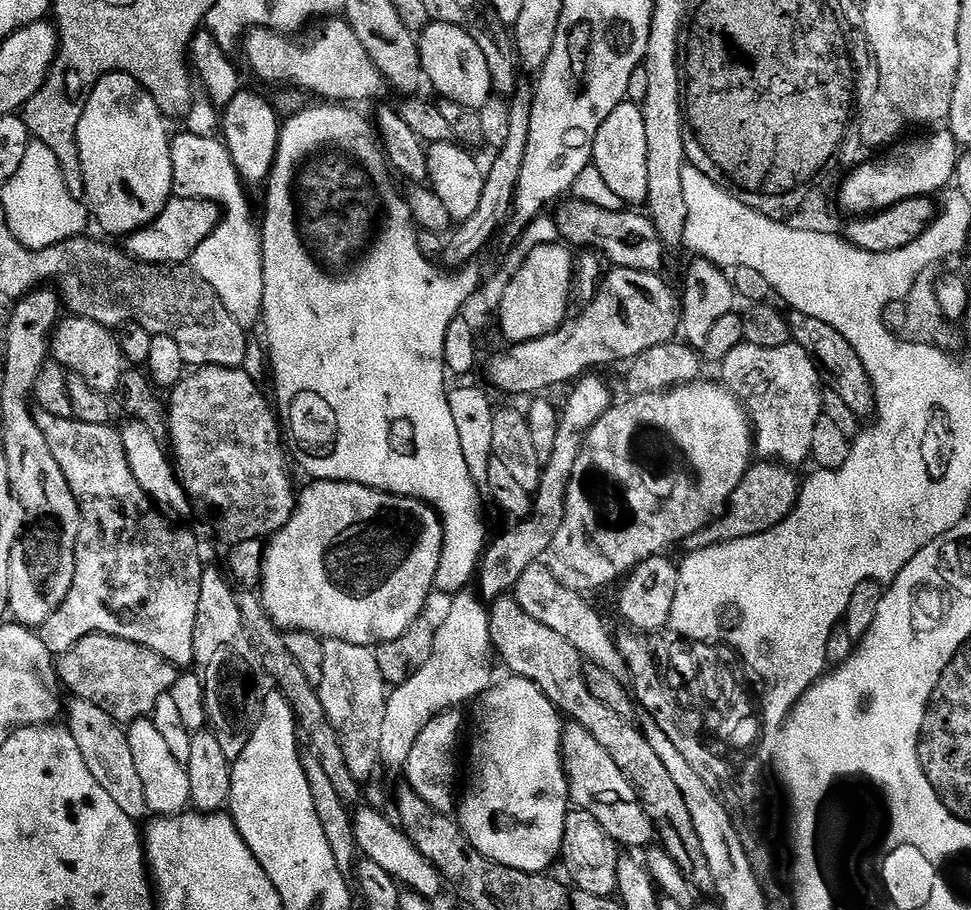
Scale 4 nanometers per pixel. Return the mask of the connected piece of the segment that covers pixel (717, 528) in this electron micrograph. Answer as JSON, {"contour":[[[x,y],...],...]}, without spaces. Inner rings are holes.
{"contour":[[[779,462],[753,463],[742,478],[738,489],[738,499],[728,501],[726,511],[704,531],[694,537],[696,548],[708,548],[711,544],[725,544],[738,538],[757,536],[778,526],[792,512],[800,499],[798,480],[791,467]],[[740,500],[740,504],[739,501]]]}

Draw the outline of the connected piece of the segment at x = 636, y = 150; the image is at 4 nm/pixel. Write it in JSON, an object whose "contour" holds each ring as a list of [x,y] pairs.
{"contour":[[[631,102],[619,104],[610,118],[598,130],[594,149],[594,164],[610,182],[610,188],[623,198],[625,205],[640,206],[648,199],[650,190],[650,156],[648,118],[643,107]]]}

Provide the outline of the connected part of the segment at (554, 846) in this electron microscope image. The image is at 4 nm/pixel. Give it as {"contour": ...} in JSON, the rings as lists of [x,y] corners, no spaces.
{"contour":[[[509,675],[508,680],[493,683],[492,687],[484,693],[482,703],[484,709],[480,712],[480,733],[476,736],[476,745],[472,748],[472,756],[476,759],[476,769],[472,772],[472,789],[469,790],[464,807],[458,815],[458,823],[463,828],[468,840],[476,845],[483,854],[496,860],[502,866],[522,870],[523,872],[547,873],[548,868],[556,860],[556,855],[566,844],[566,833],[570,823],[570,811],[568,812],[568,800],[570,801],[570,781],[564,766],[564,756],[562,755],[562,727],[560,728],[560,712],[552,705],[553,697],[541,685],[535,684],[532,680],[527,680],[521,676]]]}

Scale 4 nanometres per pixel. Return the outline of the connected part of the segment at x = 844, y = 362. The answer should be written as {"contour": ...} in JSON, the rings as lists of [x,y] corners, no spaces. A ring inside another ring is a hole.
{"contour":[[[793,309],[788,315],[793,343],[811,352],[817,363],[832,374],[839,394],[845,398],[846,404],[855,412],[860,420],[873,417],[876,413],[876,391],[868,374],[868,368],[861,360],[861,356],[845,336],[828,322],[820,318],[807,316]],[[867,417],[867,418],[866,418]]]}

